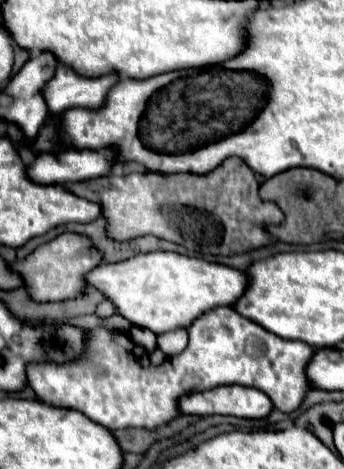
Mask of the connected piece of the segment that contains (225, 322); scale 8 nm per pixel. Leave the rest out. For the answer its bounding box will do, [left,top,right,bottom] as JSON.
[27,306,315,430]

